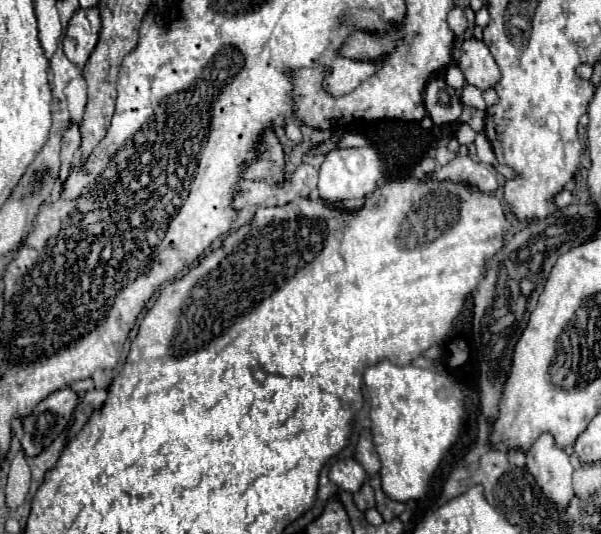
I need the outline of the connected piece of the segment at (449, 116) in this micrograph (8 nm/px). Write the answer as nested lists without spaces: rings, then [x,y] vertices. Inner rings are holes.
[[[431,78],[427,82],[423,102],[435,124],[451,124],[461,114],[461,100],[443,78]]]

